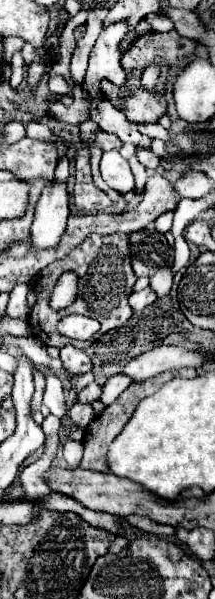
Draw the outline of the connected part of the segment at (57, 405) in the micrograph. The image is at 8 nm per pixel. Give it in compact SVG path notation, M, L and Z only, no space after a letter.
M45 373L45 377L47 377L47 389L45 389L45 395L43 395L43 405L47 405L53 415L59 415L61 423L65 425L67 413L65 413L65 397L61 395L63 385L55 375Z

